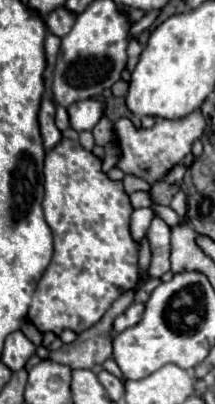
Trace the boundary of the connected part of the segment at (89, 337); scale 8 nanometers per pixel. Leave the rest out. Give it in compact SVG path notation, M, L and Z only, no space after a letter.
M135 290L121 294L105 312L103 320L99 320L99 324L93 324L91 328L79 332L71 344L63 344L59 350L49 352L47 358L73 370L97 366L97 352L113 352L113 320L117 318L117 314L125 312L125 308L133 302L133 296Z

